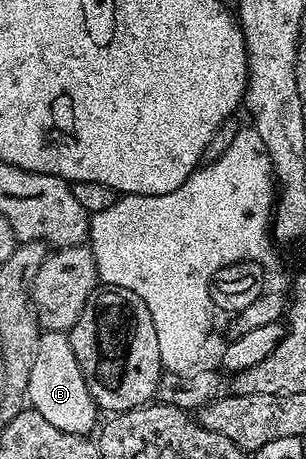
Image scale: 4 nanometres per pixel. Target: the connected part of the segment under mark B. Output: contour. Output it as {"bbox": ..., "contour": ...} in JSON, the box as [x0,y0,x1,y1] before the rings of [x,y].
{"bbox":[25,331,100,434],"contour":[[[46,331],[39,336],[32,349],[30,361],[30,378],[26,384],[25,396],[30,397],[29,404],[52,427],[60,427],[60,431],[89,434],[94,424],[99,424],[100,410],[88,391],[88,383],[80,371],[80,363],[72,351],[72,343],[66,333]]]}

